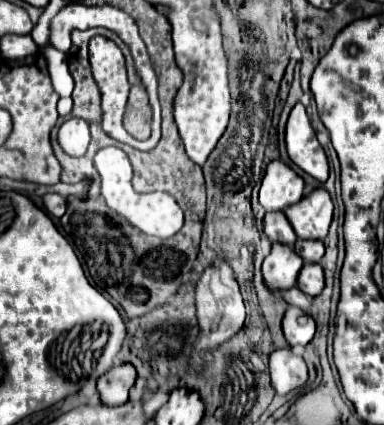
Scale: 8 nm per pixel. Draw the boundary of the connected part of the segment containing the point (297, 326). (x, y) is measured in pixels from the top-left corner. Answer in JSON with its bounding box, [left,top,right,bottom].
[283,306,315,348]

